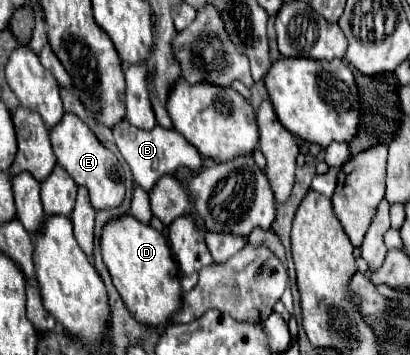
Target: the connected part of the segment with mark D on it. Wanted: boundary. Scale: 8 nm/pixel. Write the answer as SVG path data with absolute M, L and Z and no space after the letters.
M124 214L104 224L100 236L100 250L112 282L134 318L148 326L168 324L168 314L174 314L176 306L180 306L182 288L180 272L166 238L152 226L138 222L130 214Z

